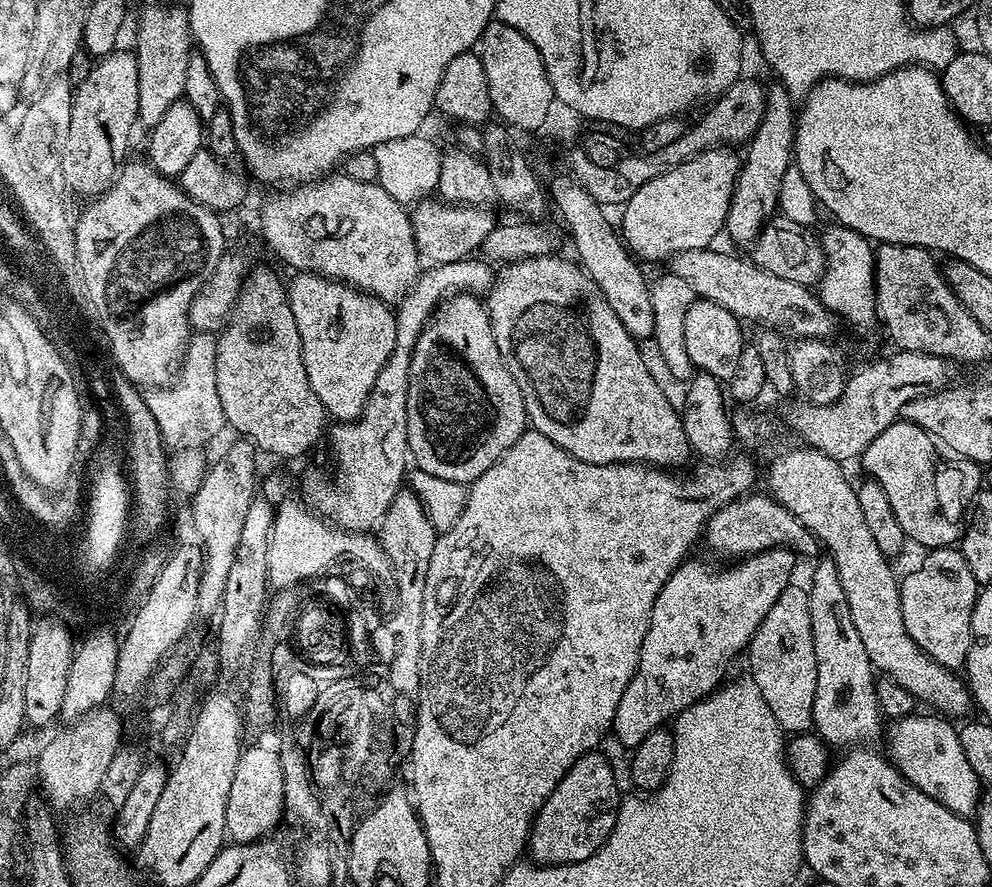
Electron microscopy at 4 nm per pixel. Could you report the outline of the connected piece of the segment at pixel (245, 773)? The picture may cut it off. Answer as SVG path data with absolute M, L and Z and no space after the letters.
M268 748L245 749L240 753L234 782L226 803L226 833L237 844L254 844L271 837L272 832L285 819L284 775L279 755Z

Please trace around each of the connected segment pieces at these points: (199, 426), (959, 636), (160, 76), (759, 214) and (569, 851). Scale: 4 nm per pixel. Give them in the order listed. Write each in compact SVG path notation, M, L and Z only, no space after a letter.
M193 331L188 342L188 351L184 354L184 363L180 365L177 380L163 393L164 400L155 401L154 408L156 421L160 432L164 435L165 443L169 449L188 450L192 444L207 445L208 441L221 433L226 426L221 399L217 390L217 339L210 332Z
M955 547L933 548L925 556L928 557L920 564L921 573L916 572L912 576L913 582L920 584L917 592L912 589L911 582L906 578L900 580L902 618L906 622L906 630L910 634L910 638L914 638L914 642L930 659L938 661L947 668L960 670L965 667L968 651L972 645L974 592L968 588L956 588L952 592L952 604L944 604L944 592L936 587L939 586L940 580L944 584L953 580L956 584L971 585L973 583L972 575L968 569L968 563L964 561L963 551L957 550Z
M158 4L148 5L140 14L134 55L138 62L139 123L155 127L170 106L179 103L186 84L186 65L194 48L189 30L187 9L166 10Z
M772 82L764 93L764 113L758 130L754 130L746 145L740 166L740 177L736 180L734 194L728 211L726 236L736 244L751 245L765 224L772 219L780 203L780 187L786 170L793 167L796 147L797 109L792 109L793 93L785 90L784 85Z
M599 751L586 752L574 766L558 782L558 786L546 798L546 802L540 808L540 813L532 822L532 832L528 835L526 845L527 851L532 852L531 859L540 866L555 866L558 864L577 864L586 862L597 850L604 845L606 838L610 838L610 830L614 830L616 821L616 811L620 808L622 793L620 784L616 781L616 772L608 765L608 760L604 756L599 756Z

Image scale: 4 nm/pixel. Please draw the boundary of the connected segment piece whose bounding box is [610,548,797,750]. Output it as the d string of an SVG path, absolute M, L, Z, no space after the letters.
M765 548L763 552L755 552L739 562L729 563L732 564L729 568L688 558L674 570L674 574L670 574L652 607L634 678L630 678L622 694L622 702L618 702L618 710L614 714L610 732L613 737L616 735L622 747L636 749L648 734L663 729L682 709L689 708L721 687L728 663L747 649L758 626L762 626L762 618L766 618L766 614L770 614L770 606L778 602L778 594L793 583L796 556L797 553L790 548Z

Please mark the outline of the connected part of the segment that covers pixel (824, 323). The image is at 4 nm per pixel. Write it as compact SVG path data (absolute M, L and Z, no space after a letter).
M707 247L679 252L677 256L671 257L671 275L683 278L699 299L724 307L740 322L749 320L752 324L776 329L783 334L793 332L796 338L823 340L831 337L831 332L838 325L837 317L832 315L832 311L809 285L778 278L778 274L762 270L751 259L744 257L743 260L728 252L712 251L711 247Z

